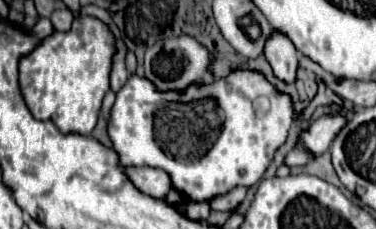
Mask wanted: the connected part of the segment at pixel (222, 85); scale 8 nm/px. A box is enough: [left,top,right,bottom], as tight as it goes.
[109,69,291,201]

